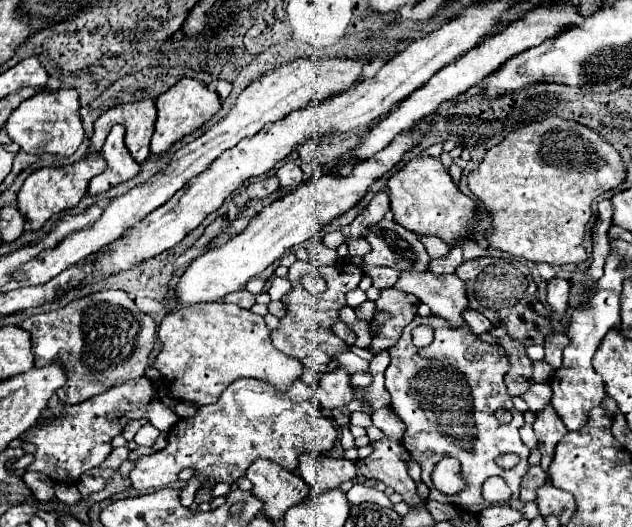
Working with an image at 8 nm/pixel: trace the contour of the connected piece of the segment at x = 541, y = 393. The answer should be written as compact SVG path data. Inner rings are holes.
M530 384L528 390L522 394L522 400L528 404L528 410L540 412L552 396L552 388L548 384Z

